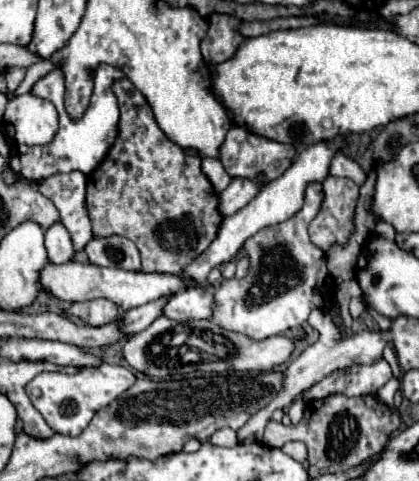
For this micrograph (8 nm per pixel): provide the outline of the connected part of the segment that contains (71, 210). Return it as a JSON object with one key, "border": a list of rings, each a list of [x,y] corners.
{"border":[[[80,171],[56,173],[36,181],[36,185],[60,211],[60,221],[68,229],[74,249],[84,249],[92,237],[92,225],[86,211],[86,175]]]}

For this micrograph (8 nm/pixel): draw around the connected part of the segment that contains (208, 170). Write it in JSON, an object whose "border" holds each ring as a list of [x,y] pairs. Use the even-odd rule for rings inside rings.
{"border":[[[204,157],[202,159],[202,171],[208,175],[208,179],[212,181],[212,185],[218,193],[228,187],[228,173],[226,173],[226,169],[222,167],[222,163],[218,159]]]}

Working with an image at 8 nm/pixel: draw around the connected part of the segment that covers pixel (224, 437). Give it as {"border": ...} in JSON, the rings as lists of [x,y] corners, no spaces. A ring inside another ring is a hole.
{"border":[[[222,427],[210,437],[210,443],[218,445],[218,447],[234,447],[236,445],[236,433],[230,427]]]}

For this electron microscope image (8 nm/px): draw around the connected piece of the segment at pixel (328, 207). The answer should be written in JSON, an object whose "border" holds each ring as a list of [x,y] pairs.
{"border":[[[328,175],[328,177],[322,181],[322,189],[324,189],[324,199],[322,199],[320,211],[318,211],[318,215],[312,219],[312,223],[308,225],[310,241],[312,241],[318,249],[322,249],[322,251],[328,251],[328,249],[334,247],[334,245],[346,247],[350,235],[356,231],[354,211],[356,211],[356,205],[358,205],[360,187],[358,187],[352,179]]]}

